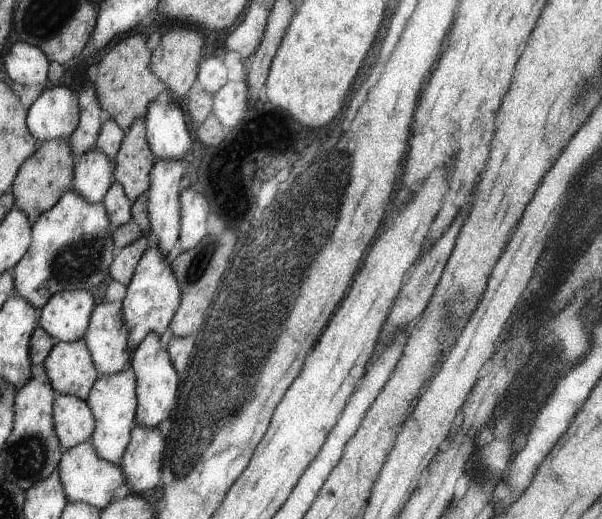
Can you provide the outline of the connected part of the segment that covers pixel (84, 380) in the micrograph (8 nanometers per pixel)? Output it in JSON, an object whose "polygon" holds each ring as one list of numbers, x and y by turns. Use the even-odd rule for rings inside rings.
{"polygon":[[86,341,74,342,57,342,55,348,49,352,47,359,44,361,44,370,52,380,52,385,62,394,69,394,88,398,92,391,93,384,99,379,99,370,92,358,92,352,88,348]]}

